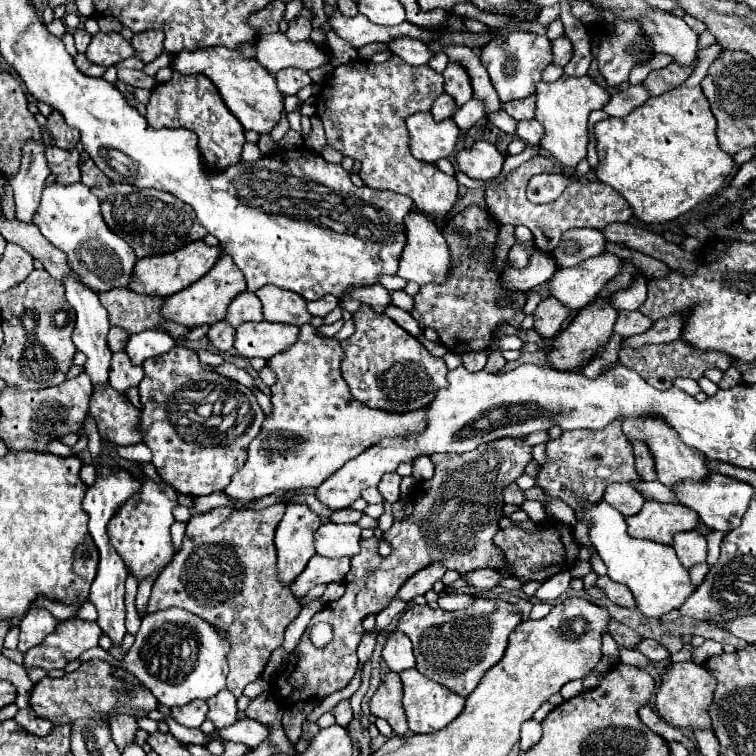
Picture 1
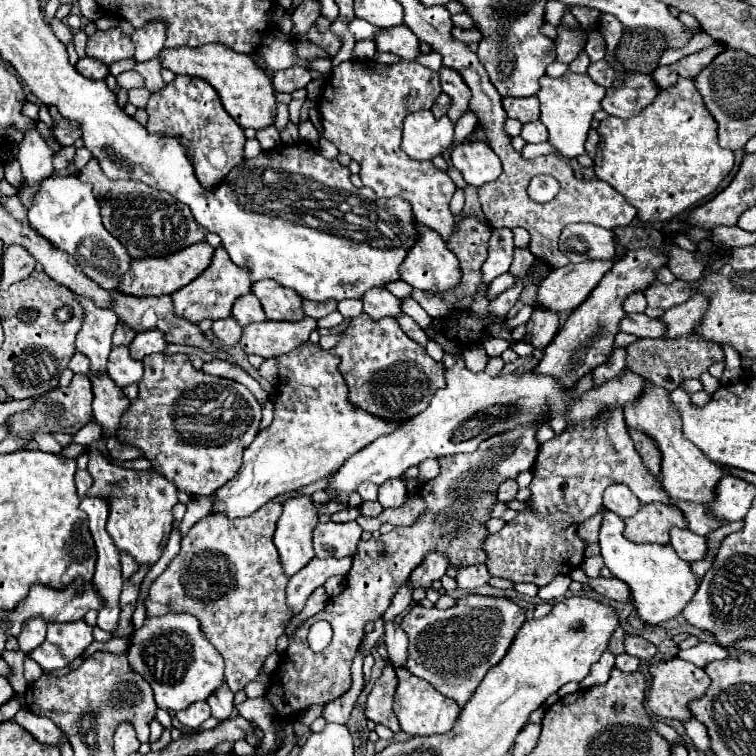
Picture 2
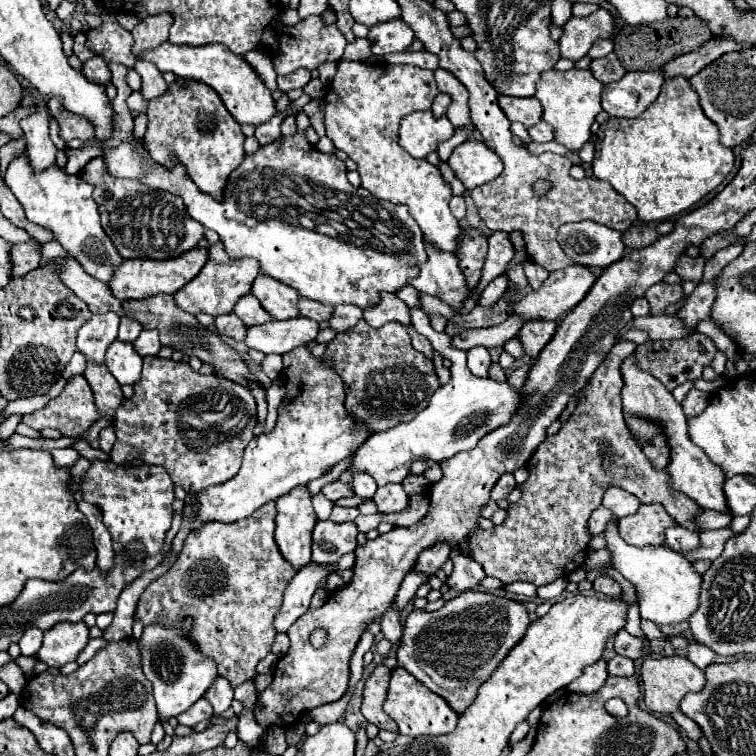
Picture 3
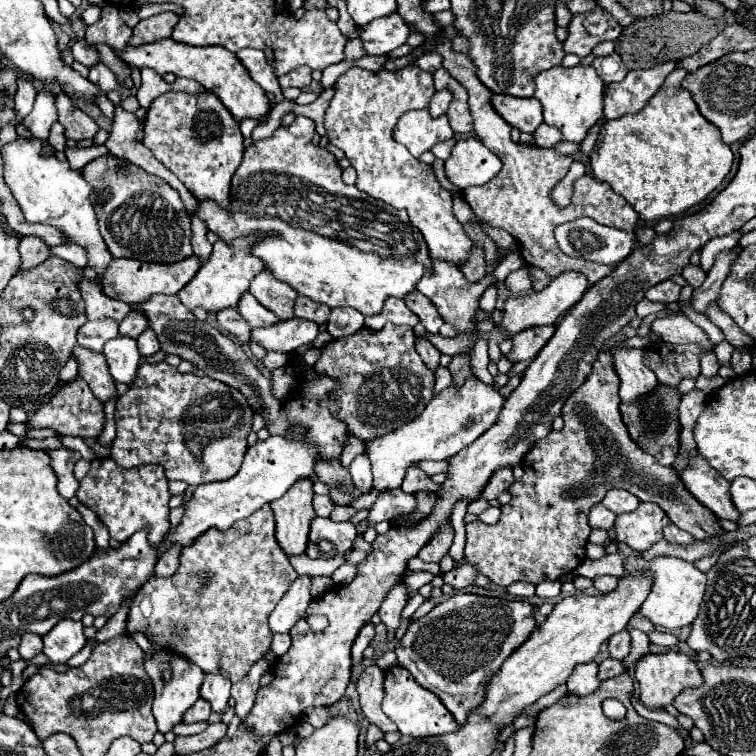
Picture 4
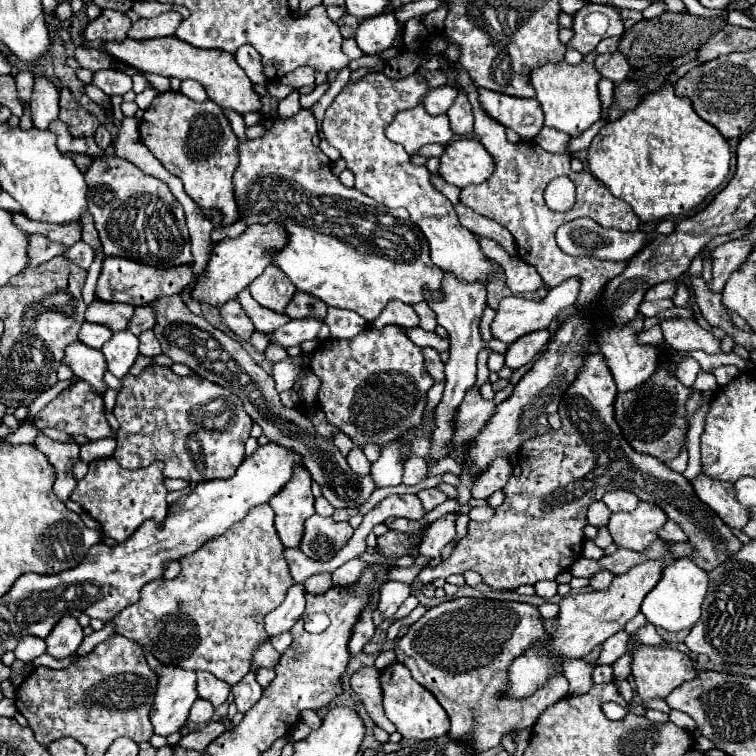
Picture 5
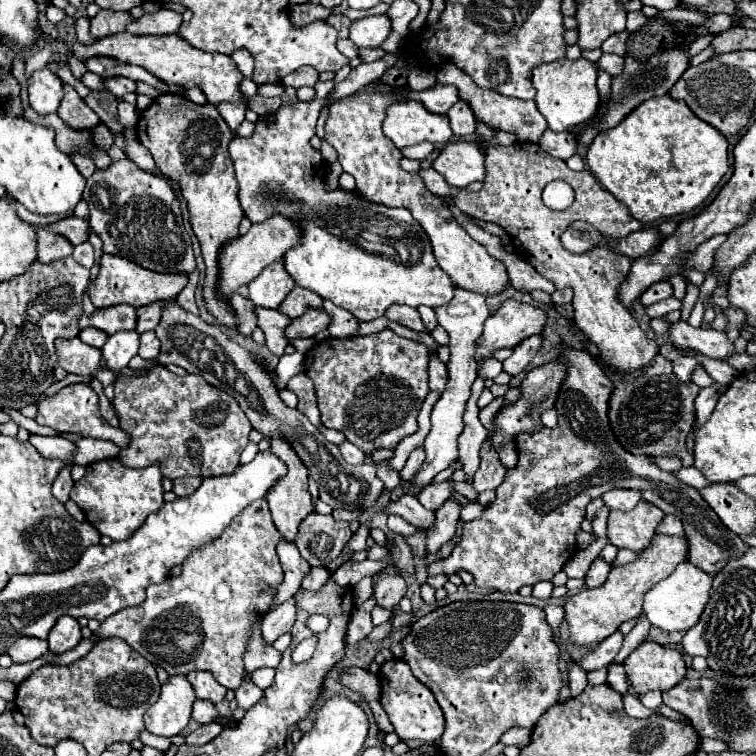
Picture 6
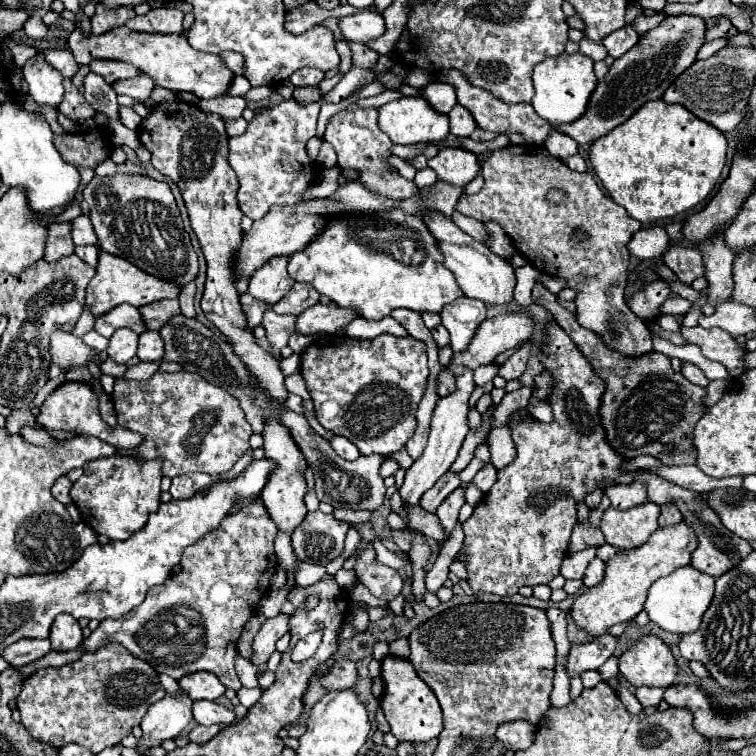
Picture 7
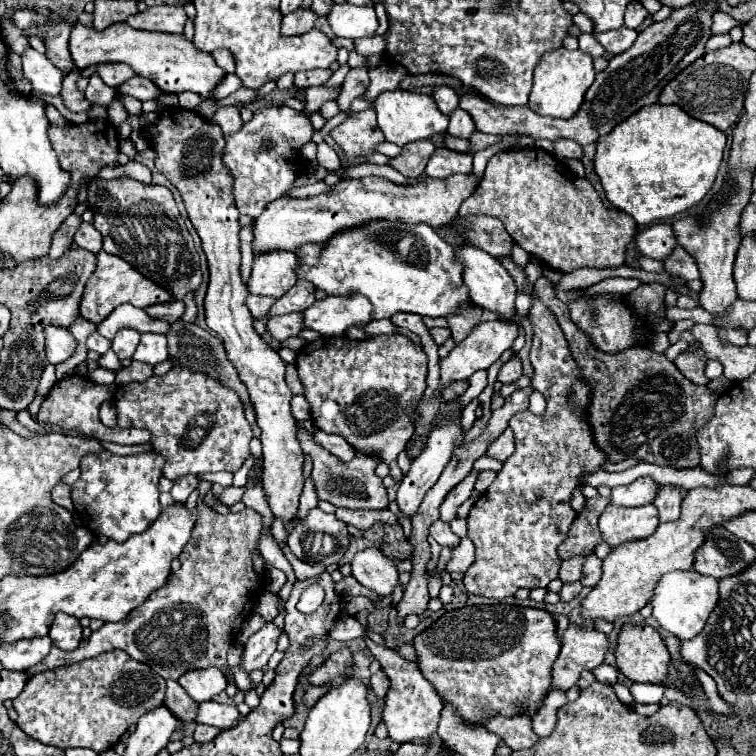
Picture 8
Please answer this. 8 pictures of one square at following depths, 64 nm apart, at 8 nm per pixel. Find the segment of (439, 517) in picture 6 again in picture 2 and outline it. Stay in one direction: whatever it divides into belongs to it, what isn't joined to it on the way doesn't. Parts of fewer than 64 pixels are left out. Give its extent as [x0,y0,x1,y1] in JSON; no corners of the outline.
[410,552,448,588]

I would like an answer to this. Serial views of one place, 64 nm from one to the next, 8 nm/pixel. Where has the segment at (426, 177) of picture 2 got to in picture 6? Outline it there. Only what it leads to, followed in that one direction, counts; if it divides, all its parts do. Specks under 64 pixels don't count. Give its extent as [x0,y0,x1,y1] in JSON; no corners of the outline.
[326,82,510,296]

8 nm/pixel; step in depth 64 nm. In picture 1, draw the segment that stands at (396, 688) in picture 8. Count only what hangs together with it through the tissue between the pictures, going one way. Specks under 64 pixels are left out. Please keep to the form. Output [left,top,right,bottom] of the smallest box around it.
[400,670,464,734]

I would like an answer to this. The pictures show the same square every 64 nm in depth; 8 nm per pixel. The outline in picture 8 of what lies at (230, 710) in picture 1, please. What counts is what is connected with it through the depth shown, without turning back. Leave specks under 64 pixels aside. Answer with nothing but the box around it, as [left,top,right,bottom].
[178,668,226,702]

